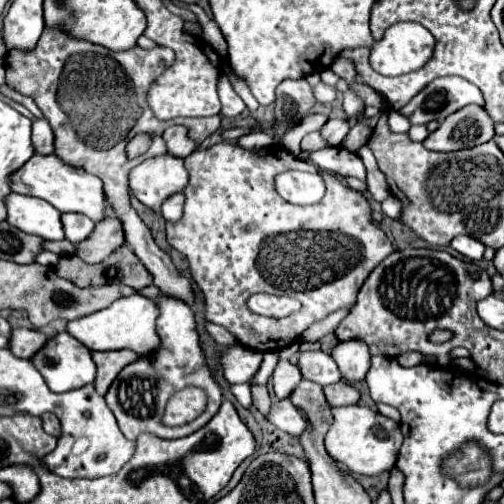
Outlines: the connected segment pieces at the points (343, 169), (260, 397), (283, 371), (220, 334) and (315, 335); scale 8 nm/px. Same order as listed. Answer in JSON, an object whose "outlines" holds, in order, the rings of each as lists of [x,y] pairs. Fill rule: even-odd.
{"outlines":[[[[326,147],[326,149],[314,151],[310,161],[324,171],[332,171],[338,175],[352,175],[360,181],[366,181],[366,167],[362,159],[344,147]]],[[[250,383],[250,391],[252,391],[252,405],[262,413],[266,415],[268,409],[270,409],[270,395],[268,395],[268,389],[264,385],[256,385],[256,383]]],[[[298,343],[288,345],[288,347],[284,347],[280,351],[280,363],[278,363],[278,367],[275,368],[272,374],[274,391],[276,391],[278,399],[288,397],[294,391],[294,387],[300,383],[300,379],[302,379],[298,367],[288,361],[288,355],[294,355],[294,353],[298,353]]],[[[206,321],[204,323],[206,325],[206,331],[208,331],[208,335],[216,341],[216,343],[220,343],[220,345],[238,345],[237,342],[224,327],[220,327],[220,325],[216,325],[216,323],[210,323],[210,321]]],[[[338,309],[336,313],[328,315],[326,319],[310,325],[310,329],[306,329],[298,341],[300,341],[300,343],[316,343],[316,341],[322,341],[326,335],[334,333],[334,329],[336,329],[338,323],[348,315],[348,311],[350,311],[350,309]]]]}

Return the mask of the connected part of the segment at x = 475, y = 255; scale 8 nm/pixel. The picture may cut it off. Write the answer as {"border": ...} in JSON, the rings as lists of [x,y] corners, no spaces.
{"border":[[[458,235],[456,239],[452,239],[450,247],[454,251],[458,251],[460,255],[464,255],[466,259],[472,259],[472,261],[480,261],[482,259],[482,253],[484,253],[484,245],[480,241],[476,241],[474,237],[470,235]]]}

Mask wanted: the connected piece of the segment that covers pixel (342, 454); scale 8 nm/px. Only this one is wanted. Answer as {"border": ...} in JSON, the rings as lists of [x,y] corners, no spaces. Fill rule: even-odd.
{"border":[[[362,405],[334,407],[332,417],[334,421],[324,439],[330,457],[334,457],[336,461],[344,463],[350,471],[360,475],[380,475],[396,463],[398,449],[402,445],[402,431],[398,423]]]}

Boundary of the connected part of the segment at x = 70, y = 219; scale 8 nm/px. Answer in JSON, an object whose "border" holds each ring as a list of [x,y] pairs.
{"border":[[[62,213],[62,225],[64,225],[66,239],[72,243],[80,243],[92,233],[96,223],[80,213]]]}

